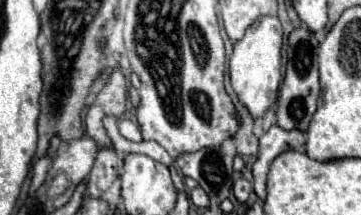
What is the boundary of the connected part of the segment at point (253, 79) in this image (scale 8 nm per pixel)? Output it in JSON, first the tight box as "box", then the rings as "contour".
{"box":[229,16,283,120],"contour":[[[269,16],[249,26],[245,38],[233,46],[233,54],[229,60],[231,86],[239,96],[241,104],[249,110],[249,114],[255,120],[263,118],[265,112],[277,102],[277,90],[281,82],[281,44],[283,44],[281,22],[279,18]]]}

